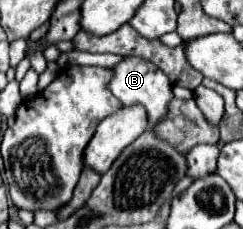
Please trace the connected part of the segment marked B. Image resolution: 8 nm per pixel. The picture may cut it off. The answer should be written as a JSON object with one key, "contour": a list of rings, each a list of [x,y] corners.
{"contour":[[[124,56],[122,62],[118,62],[116,66],[112,66],[112,78],[108,82],[108,90],[124,104],[130,106],[132,102],[140,102],[150,118],[150,128],[156,126],[162,120],[162,114],[166,114],[166,106],[168,102],[174,98],[172,96],[172,84],[168,82],[168,78],[162,74],[160,68],[156,68],[152,62],[142,60],[138,56]]]}

